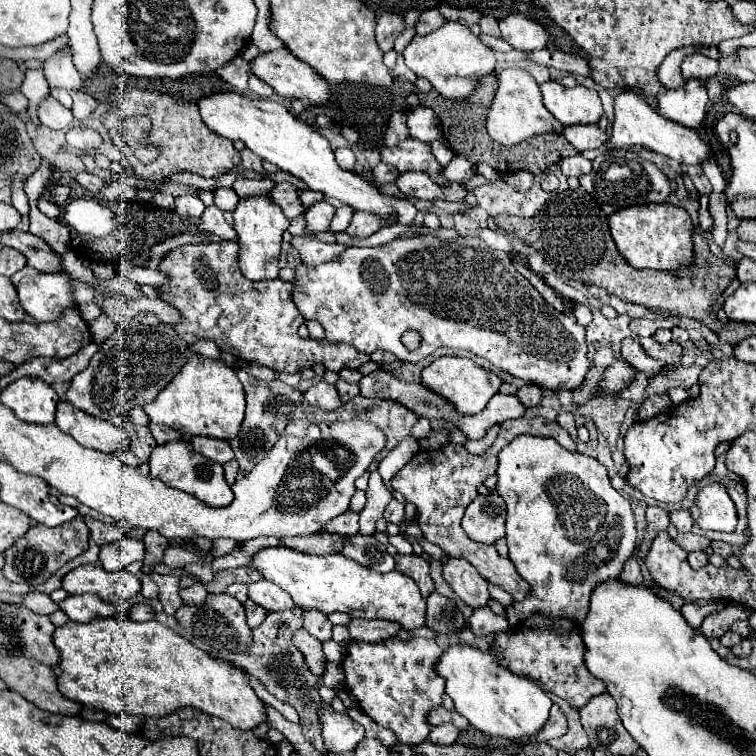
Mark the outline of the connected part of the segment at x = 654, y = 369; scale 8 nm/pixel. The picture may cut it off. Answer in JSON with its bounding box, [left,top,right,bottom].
[621,339,663,375]

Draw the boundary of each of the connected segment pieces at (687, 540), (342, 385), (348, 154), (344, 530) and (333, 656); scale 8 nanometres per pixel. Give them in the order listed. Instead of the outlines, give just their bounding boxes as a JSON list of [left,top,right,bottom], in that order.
[[677,533,711,551],[335,379,359,403],[335,149,355,171],[325,511,359,535],[323,639,345,663]]

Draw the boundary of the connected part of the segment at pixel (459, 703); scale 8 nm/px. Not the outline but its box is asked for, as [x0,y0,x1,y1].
[435,643,553,739]

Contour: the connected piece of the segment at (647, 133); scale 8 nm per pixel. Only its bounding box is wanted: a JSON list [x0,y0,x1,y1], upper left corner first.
[580,91,715,165]

